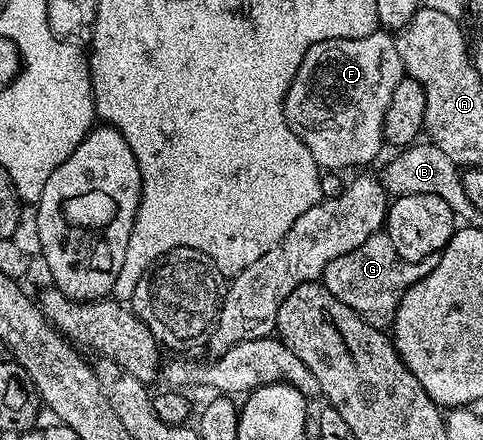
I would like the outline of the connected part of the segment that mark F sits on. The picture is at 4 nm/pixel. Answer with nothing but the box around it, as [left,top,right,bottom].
[283,31,404,171]

